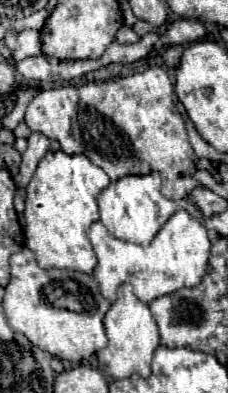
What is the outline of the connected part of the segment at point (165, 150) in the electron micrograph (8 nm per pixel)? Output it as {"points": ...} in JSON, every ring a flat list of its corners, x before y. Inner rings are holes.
{"points":[[148,66,142,72,134,72,130,76,120,76,106,82,84,82,60,88,42,90,30,104,24,116,24,122,32,132,40,132,50,140,58,140,60,148,66,154,84,154,96,166,100,166,112,182,128,176,128,174,150,174,158,172,162,178,162,194,168,200,184,200,202,186,194,180,196,154,188,142,186,126,182,116,178,114,172,102,172,82,160,66]]}

